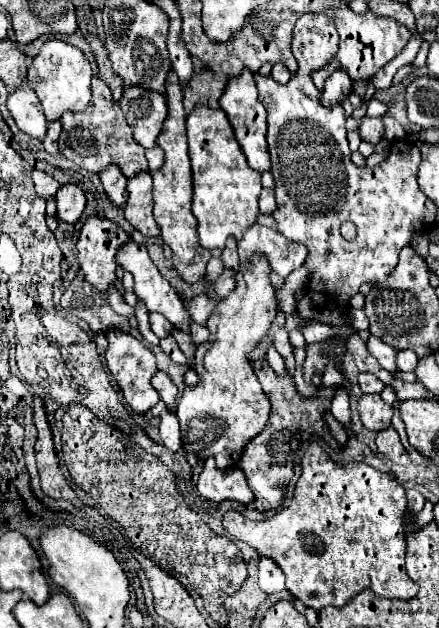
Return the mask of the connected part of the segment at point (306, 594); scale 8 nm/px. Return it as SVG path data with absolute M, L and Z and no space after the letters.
M312 441L302 457L302 475L294 487L292 501L276 509L276 515L264 521L246 519L236 509L228 511L222 519L224 529L232 539L248 543L260 555L270 557L286 575L286 589L300 599L306 607L320 611L326 605L342 607L362 589L372 589L386 599L412 599L418 593L418 585L406 573L406 535L402 515L406 511L404 487L390 473L382 473L364 461L336 463L328 453Z

